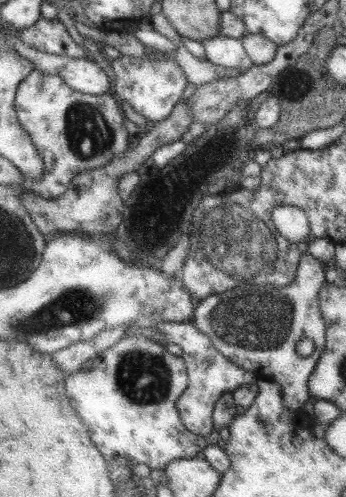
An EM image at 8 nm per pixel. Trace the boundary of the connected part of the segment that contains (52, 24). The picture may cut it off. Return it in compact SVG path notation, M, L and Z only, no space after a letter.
M58 16L54 19L41 17L33 26L18 32L22 43L37 50L54 55L65 55L71 58L91 58L91 53L73 41L65 25Z

